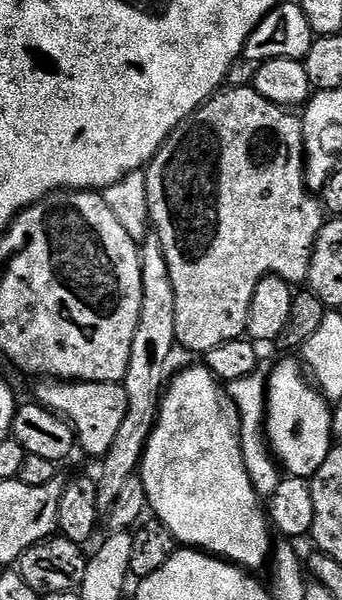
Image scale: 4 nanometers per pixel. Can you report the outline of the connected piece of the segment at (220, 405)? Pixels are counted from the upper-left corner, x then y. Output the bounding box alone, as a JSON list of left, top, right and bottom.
[137,365,273,573]

